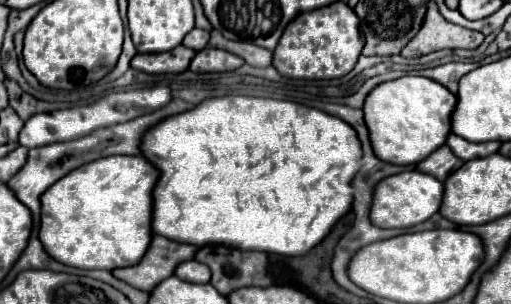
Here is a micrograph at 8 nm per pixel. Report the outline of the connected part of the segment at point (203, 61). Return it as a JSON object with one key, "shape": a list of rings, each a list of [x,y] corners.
{"shape":[[[205,48],[195,54],[189,70],[193,72],[229,72],[243,64],[243,60],[231,52],[217,50],[217,48]]]}

